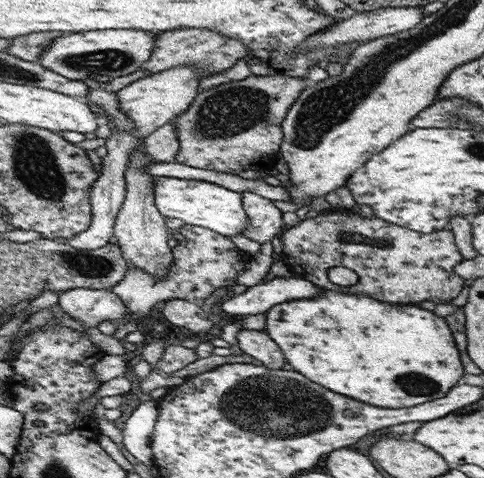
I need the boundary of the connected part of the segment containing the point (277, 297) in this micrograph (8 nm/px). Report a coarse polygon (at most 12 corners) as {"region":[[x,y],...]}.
{"region":[[276,278],[230,293],[230,315],[258,315],[294,299],[318,297],[318,284]]}

